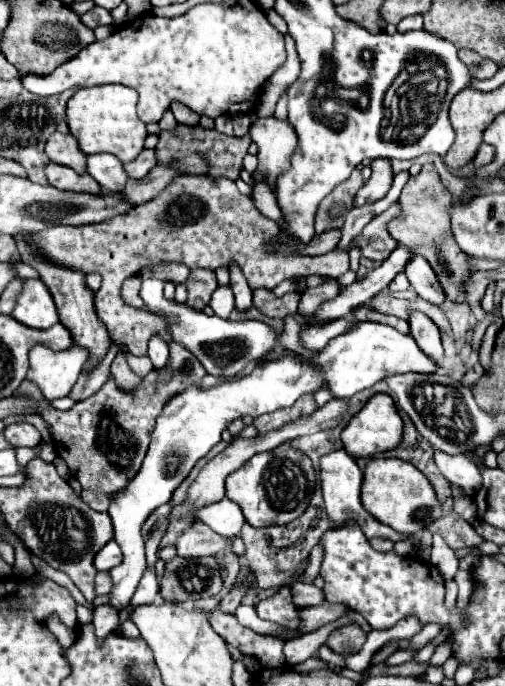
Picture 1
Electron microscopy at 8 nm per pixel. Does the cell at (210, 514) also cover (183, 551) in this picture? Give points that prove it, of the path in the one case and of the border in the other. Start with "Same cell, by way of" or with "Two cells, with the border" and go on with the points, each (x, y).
Two cells, with the border (193, 520), (205, 523), (218, 535), (225, 537), (228, 543)

